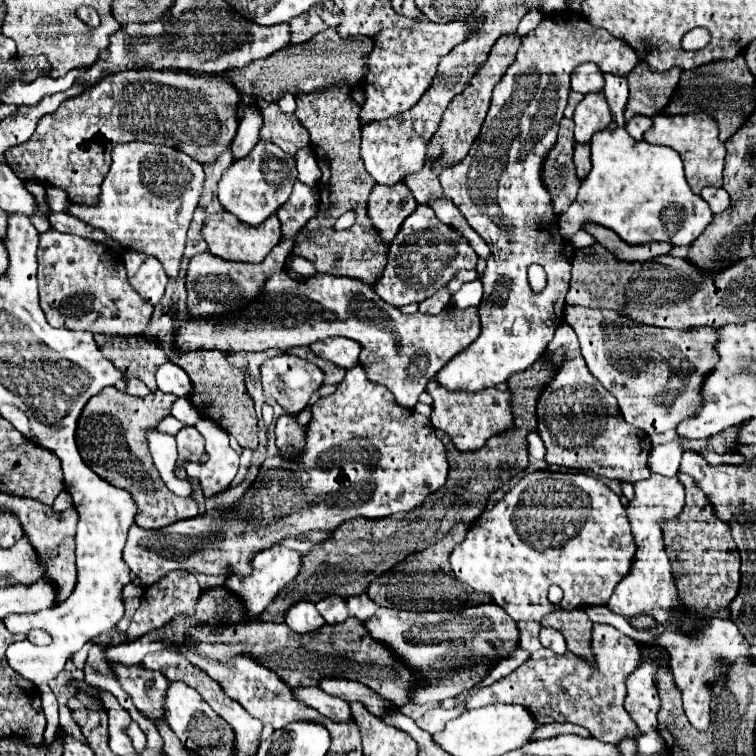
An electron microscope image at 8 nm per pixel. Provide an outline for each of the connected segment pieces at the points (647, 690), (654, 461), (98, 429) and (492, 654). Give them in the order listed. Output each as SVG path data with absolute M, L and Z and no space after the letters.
M643 647L643 659L627 679L625 709L641 733L657 731L657 713L661 707L657 693L657 673L667 659L665 647Z
M663 443L663 445L653 447L653 451L649 455L649 469L653 473L673 477L679 471L681 451L683 451L683 447L679 443Z
M105 387L87 401L77 423L77 447L83 461L111 485L127 489L131 495L135 495L135 503L139 505L135 523L143 529L161 529L199 513L193 497L177 497L171 489L167 489L163 479L159 479L147 447L147 431L157 427L161 417L169 415L175 399L175 395L163 391L153 391L141 399L121 393L115 387Z
M479 603L461 611L401 611L379 607L371 621L365 621L373 639L389 645L401 661L421 671L429 681L423 689L413 693L417 705L439 705L445 699L457 697L475 683L479 683L493 667L497 657L507 653L519 643L517 623L495 603Z

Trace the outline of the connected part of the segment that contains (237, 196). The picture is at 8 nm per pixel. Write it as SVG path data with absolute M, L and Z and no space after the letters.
M259 141L247 157L233 161L231 167L223 173L219 181L219 203L227 213L235 215L239 221L247 225L261 225L289 199L295 179L295 159L273 143Z

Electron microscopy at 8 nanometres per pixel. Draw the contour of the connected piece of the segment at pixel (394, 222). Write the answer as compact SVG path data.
M395 183L391 187L387 185L373 187L367 203L367 213L371 217L375 231L379 231L379 237L383 239L385 247L391 245L403 219L411 215L415 207L417 201L403 183Z

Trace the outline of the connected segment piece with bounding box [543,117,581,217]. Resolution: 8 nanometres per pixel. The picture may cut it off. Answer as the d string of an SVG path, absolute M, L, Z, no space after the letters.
M563 117L559 137L551 147L551 153L543 159L543 185L551 191L551 205L557 217L563 215L563 211L567 211L567 207L575 201L581 183L573 163L573 147L573 121Z

